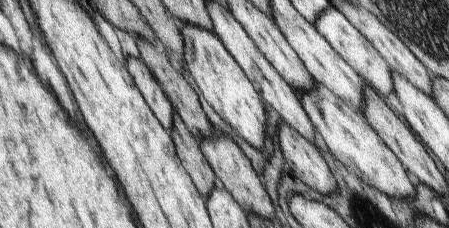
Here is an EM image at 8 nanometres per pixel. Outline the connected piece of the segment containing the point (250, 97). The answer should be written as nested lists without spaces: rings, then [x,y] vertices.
[[[185,23],[183,35],[184,43],[187,44],[187,55],[184,55],[184,59],[186,59],[188,71],[208,104],[226,124],[236,130],[240,137],[261,151],[265,141],[266,113],[264,113],[260,92],[254,87],[250,77],[242,71],[240,65],[228,53],[213,31],[206,31],[196,25]]]

